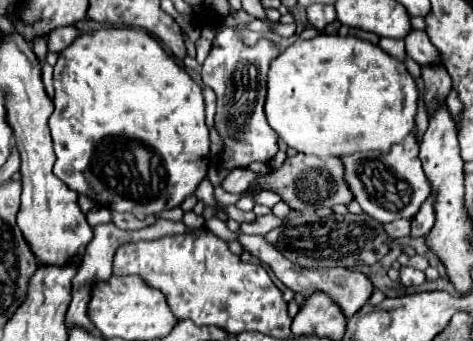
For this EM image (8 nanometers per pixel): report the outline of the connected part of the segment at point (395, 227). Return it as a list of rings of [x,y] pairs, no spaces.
[[[397,219],[385,225],[385,231],[389,231],[389,237],[393,239],[405,239],[411,231],[411,219]]]

